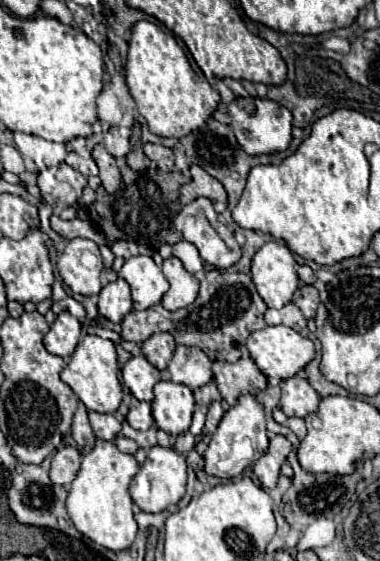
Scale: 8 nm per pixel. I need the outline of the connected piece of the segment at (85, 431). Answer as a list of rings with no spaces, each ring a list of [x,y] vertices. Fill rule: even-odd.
[[[80,402],[78,404],[78,410],[74,414],[74,422],[72,422],[72,438],[76,440],[76,444],[82,448],[82,446],[94,446],[94,434],[92,434],[92,426],[88,422],[88,410],[86,406]]]

